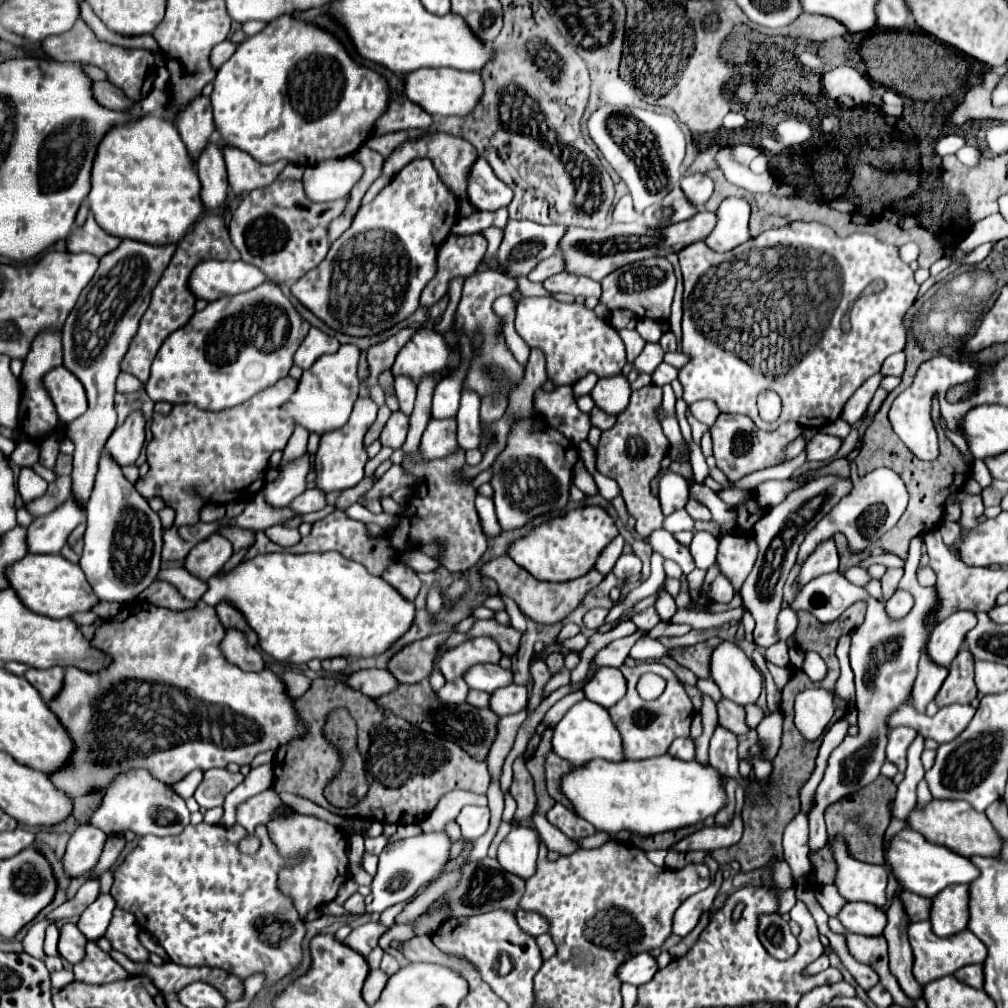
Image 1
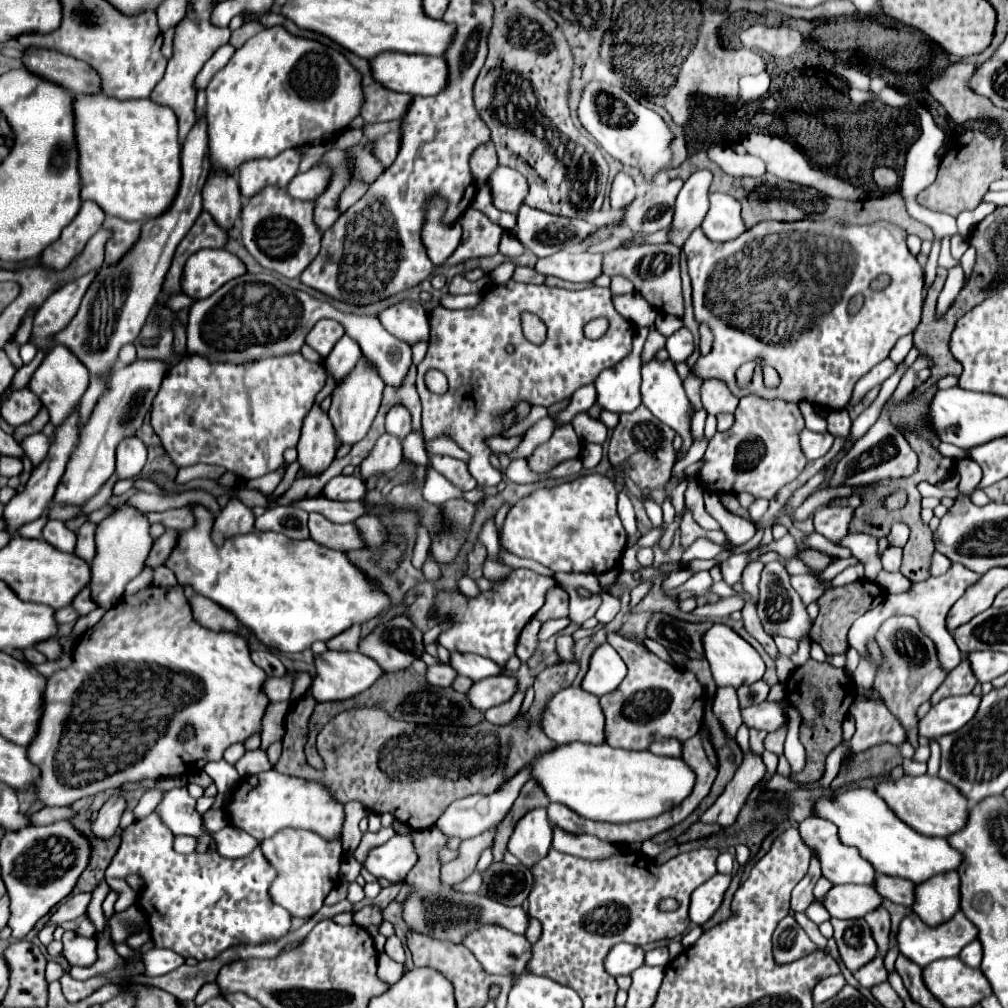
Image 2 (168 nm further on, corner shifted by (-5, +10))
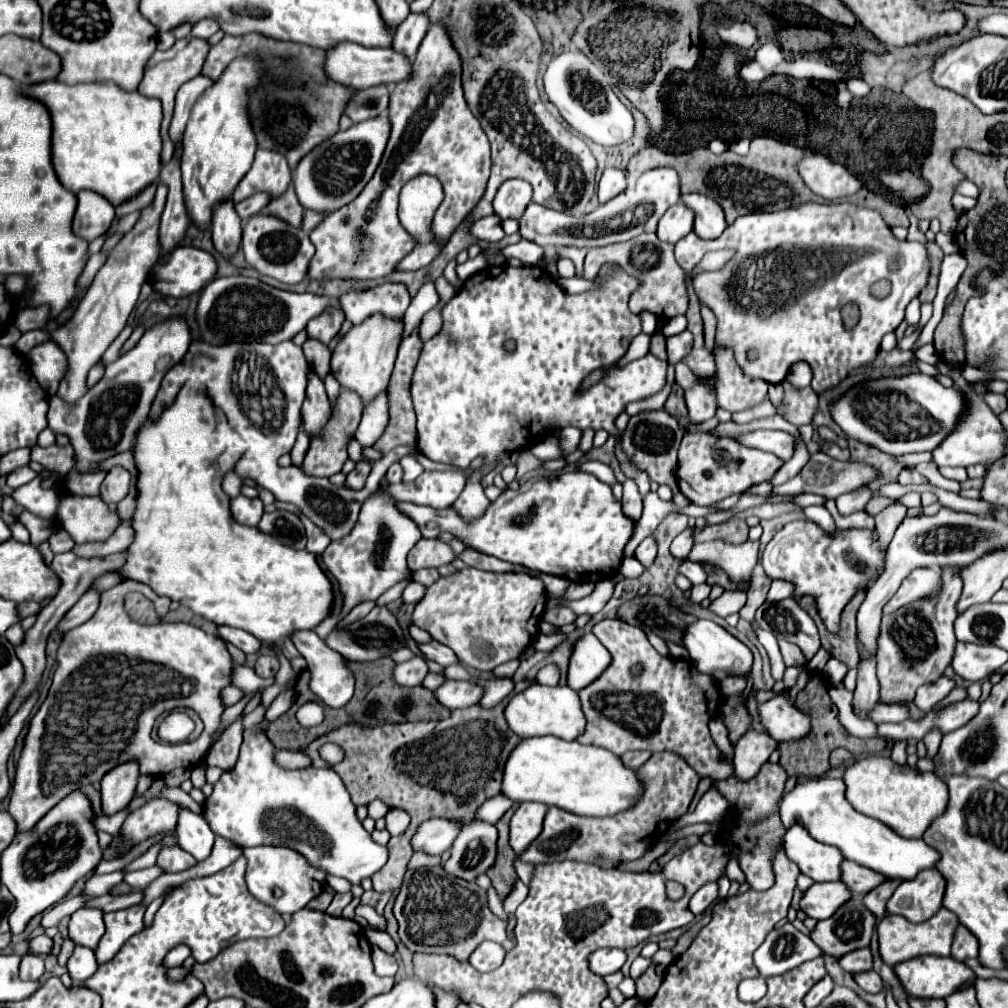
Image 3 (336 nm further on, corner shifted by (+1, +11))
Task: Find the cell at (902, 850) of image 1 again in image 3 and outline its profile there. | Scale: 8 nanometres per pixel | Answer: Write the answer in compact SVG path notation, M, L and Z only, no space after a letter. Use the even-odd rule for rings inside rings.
M810 778L806 782L800 782L782 796L780 810L782 810L780 818L786 828L800 824L802 828L808 830L808 834L814 840L836 846L844 858L854 860L860 866L872 868L874 872L880 872L886 878L910 880L920 870L932 868L938 862L936 850L932 850L924 840L902 838L880 820L856 812L844 798L842 780Z

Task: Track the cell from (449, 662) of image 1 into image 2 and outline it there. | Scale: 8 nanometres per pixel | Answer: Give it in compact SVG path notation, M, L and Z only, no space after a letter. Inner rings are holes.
M516 569L510 579L494 583L492 591L484 591L472 599L458 591L438 593L438 613L456 619L456 625L438 637L438 643L450 653L476 653L504 665L508 657L514 655L518 635L528 623L528 609L534 609L536 615L536 611L544 605L546 591L554 587L554 583L556 581L552 577L542 577L530 569Z

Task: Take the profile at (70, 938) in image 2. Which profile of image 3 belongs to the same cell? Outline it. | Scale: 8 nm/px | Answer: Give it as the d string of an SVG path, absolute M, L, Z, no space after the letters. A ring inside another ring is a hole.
M76 946L70 960L68 960L68 974L78 984L88 980L98 970L98 962L94 958L94 952L84 946Z

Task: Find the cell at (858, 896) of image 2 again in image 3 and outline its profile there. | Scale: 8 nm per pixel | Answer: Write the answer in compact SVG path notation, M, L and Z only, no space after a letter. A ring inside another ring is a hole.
M820 882L802 894L800 910L814 920L826 920L846 900L850 900L850 890L842 882Z

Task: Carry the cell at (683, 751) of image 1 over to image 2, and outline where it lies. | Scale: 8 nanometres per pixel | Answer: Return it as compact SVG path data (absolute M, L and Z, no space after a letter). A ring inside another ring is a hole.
M664 739L664 741L654 741L650 745L650 751L656 755L670 755L670 757L680 757L682 743L678 739Z

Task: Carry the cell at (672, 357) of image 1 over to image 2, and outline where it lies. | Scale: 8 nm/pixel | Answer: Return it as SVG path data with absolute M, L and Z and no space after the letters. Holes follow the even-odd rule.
M703 323L699 327L700 332L700 355L706 355L708 351L710 351L710 347L712 347L712 333L710 333L710 329L708 329L708 325Z

